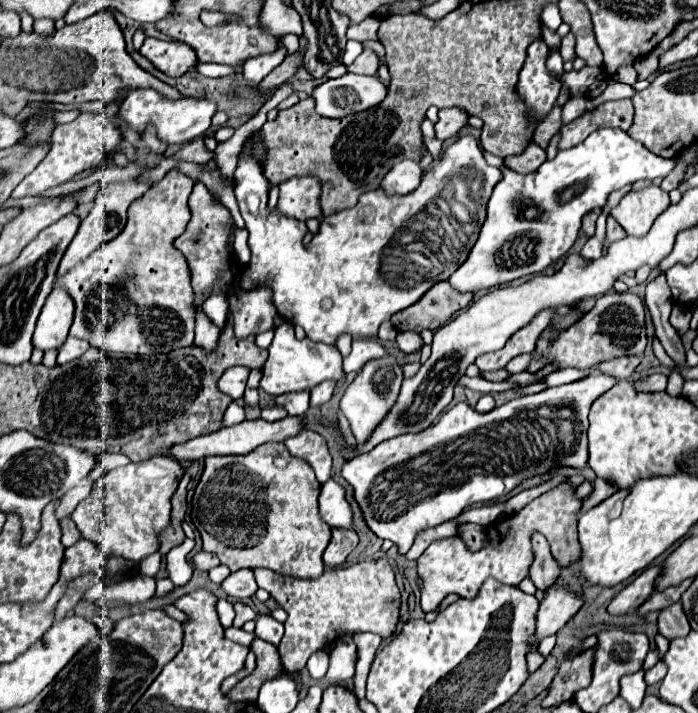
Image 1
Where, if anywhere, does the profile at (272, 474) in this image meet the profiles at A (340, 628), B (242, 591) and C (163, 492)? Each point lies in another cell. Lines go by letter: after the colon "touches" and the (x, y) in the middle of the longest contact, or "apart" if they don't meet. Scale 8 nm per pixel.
A: touches (288, 575)
B: touches (241, 569)
C: apart

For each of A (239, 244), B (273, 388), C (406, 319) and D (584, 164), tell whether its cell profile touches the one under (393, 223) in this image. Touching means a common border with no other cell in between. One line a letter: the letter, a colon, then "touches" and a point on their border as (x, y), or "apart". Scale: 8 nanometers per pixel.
A: touches (249, 248)
B: touches (319, 341)
C: touches (419, 300)
D: touches (490, 197)

